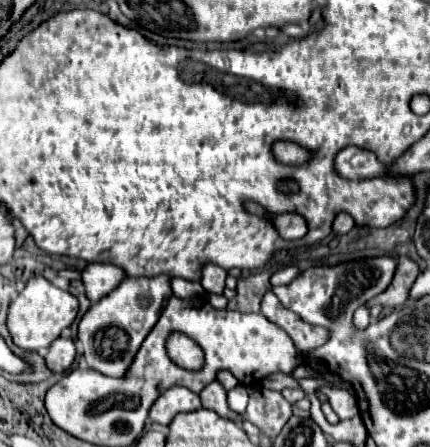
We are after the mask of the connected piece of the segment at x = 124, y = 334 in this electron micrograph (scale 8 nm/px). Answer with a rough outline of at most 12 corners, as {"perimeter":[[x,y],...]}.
{"perimeter":[[168,274],[124,278],[78,324],[84,360],[128,370],[172,296]]}

